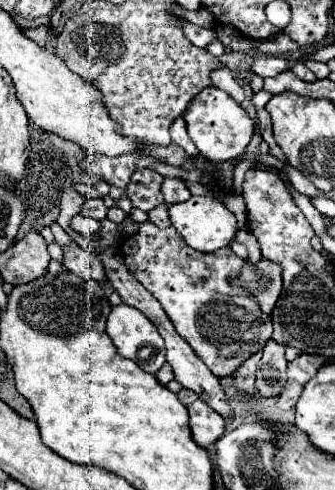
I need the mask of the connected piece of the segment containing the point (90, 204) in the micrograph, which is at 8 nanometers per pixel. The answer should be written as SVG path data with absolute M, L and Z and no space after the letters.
M86 199L84 207L82 207L82 213L84 213L84 215L88 215L88 217L92 217L92 219L102 221L102 219L106 219L108 207L104 205L104 201L102 201L102 199Z

